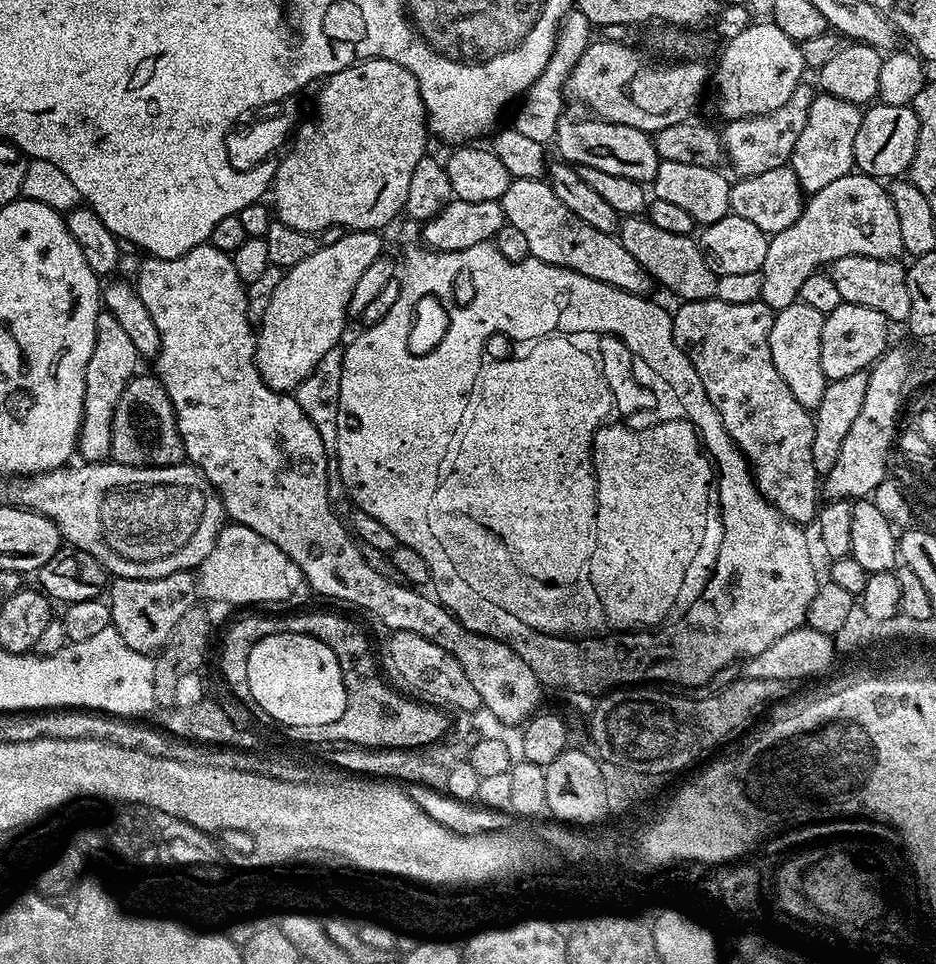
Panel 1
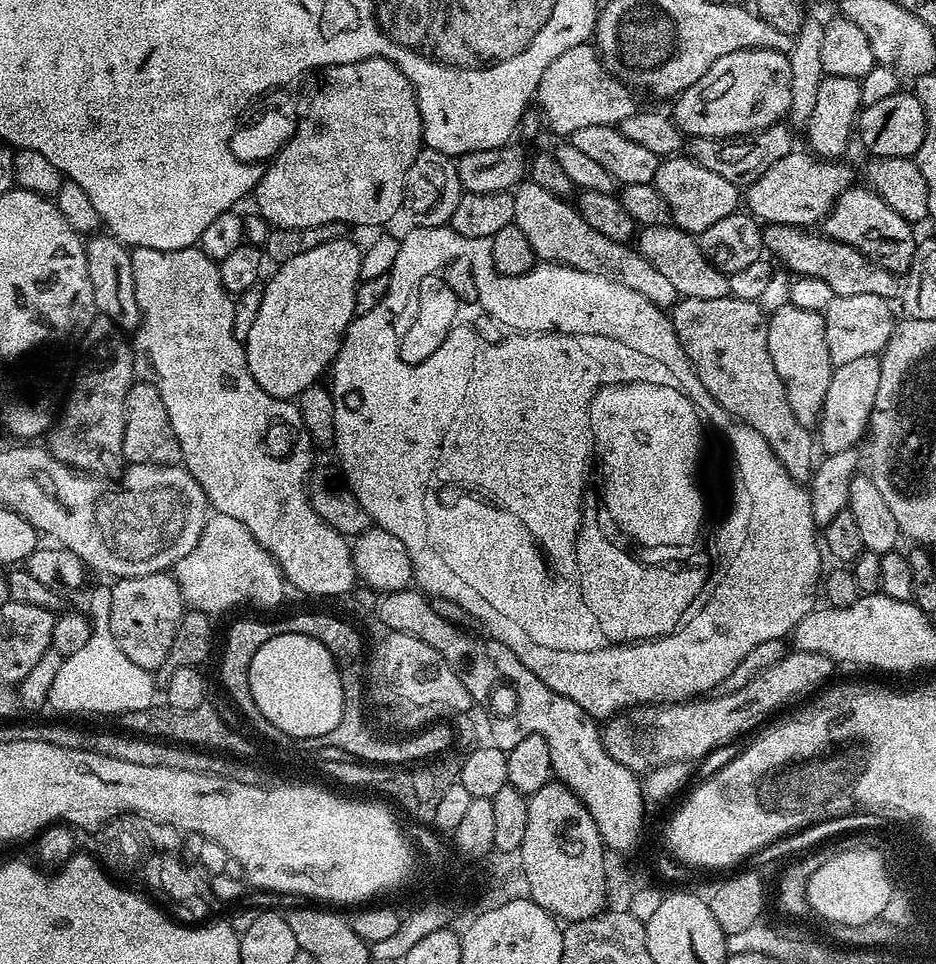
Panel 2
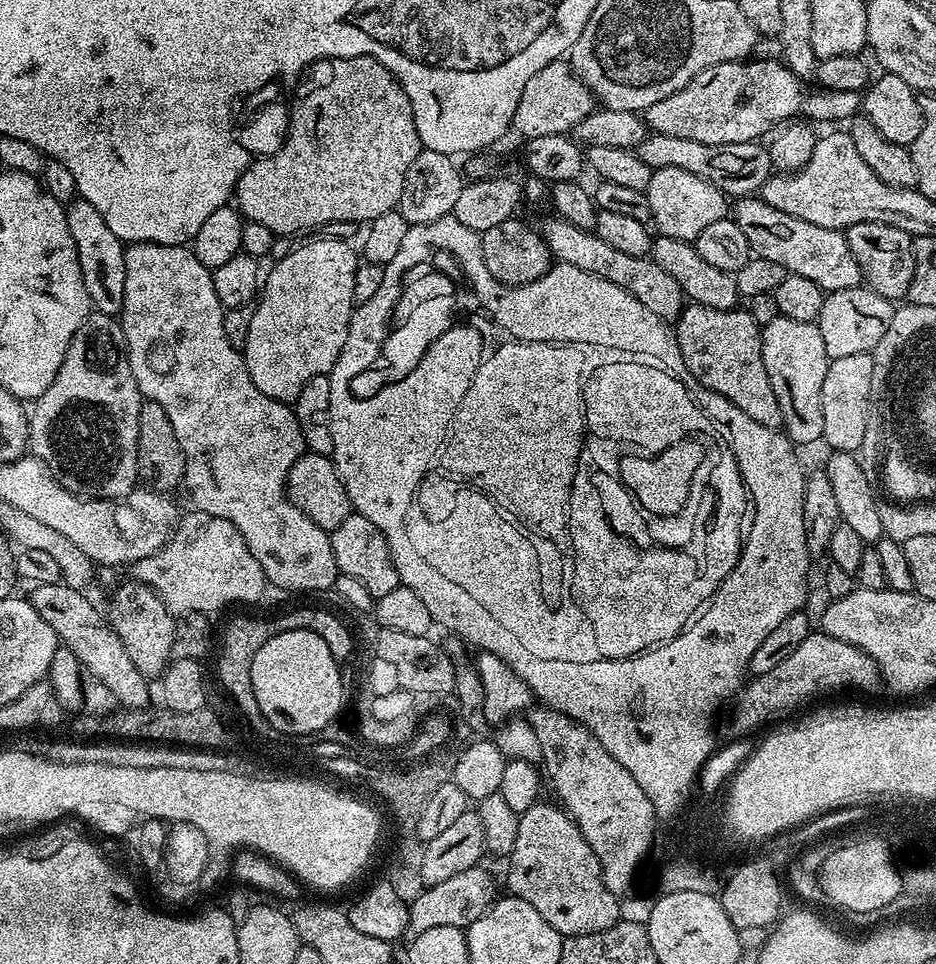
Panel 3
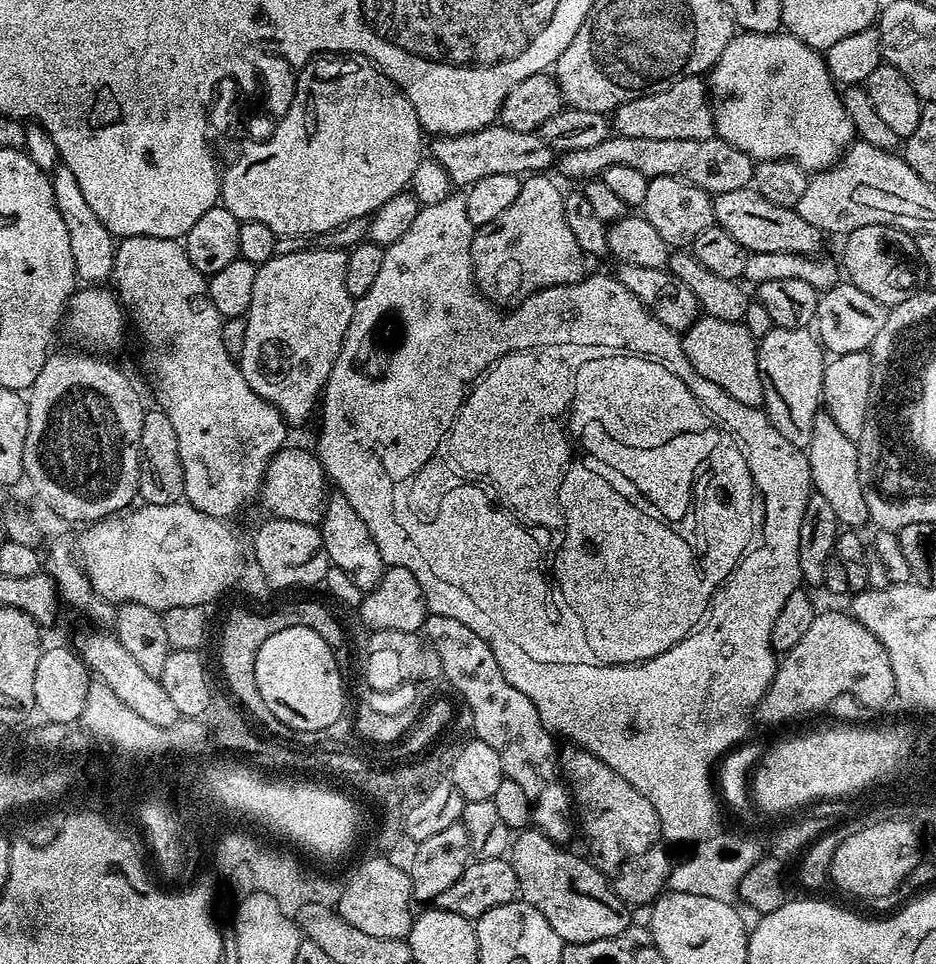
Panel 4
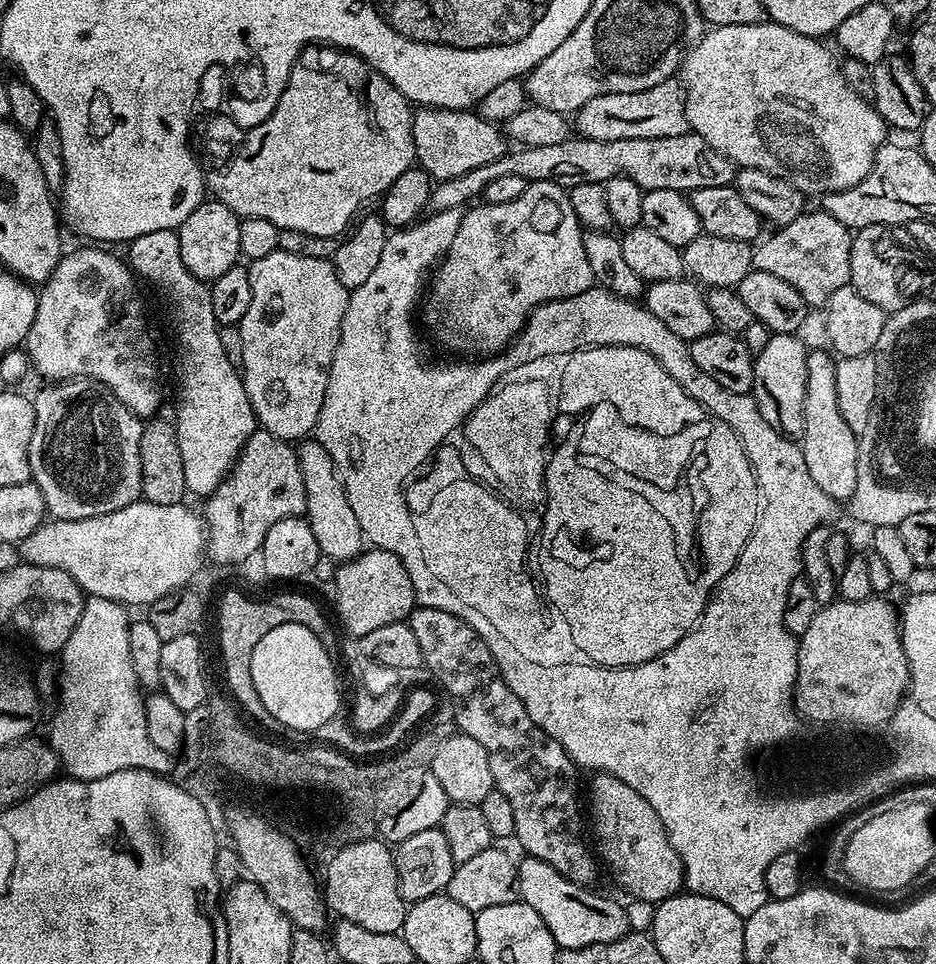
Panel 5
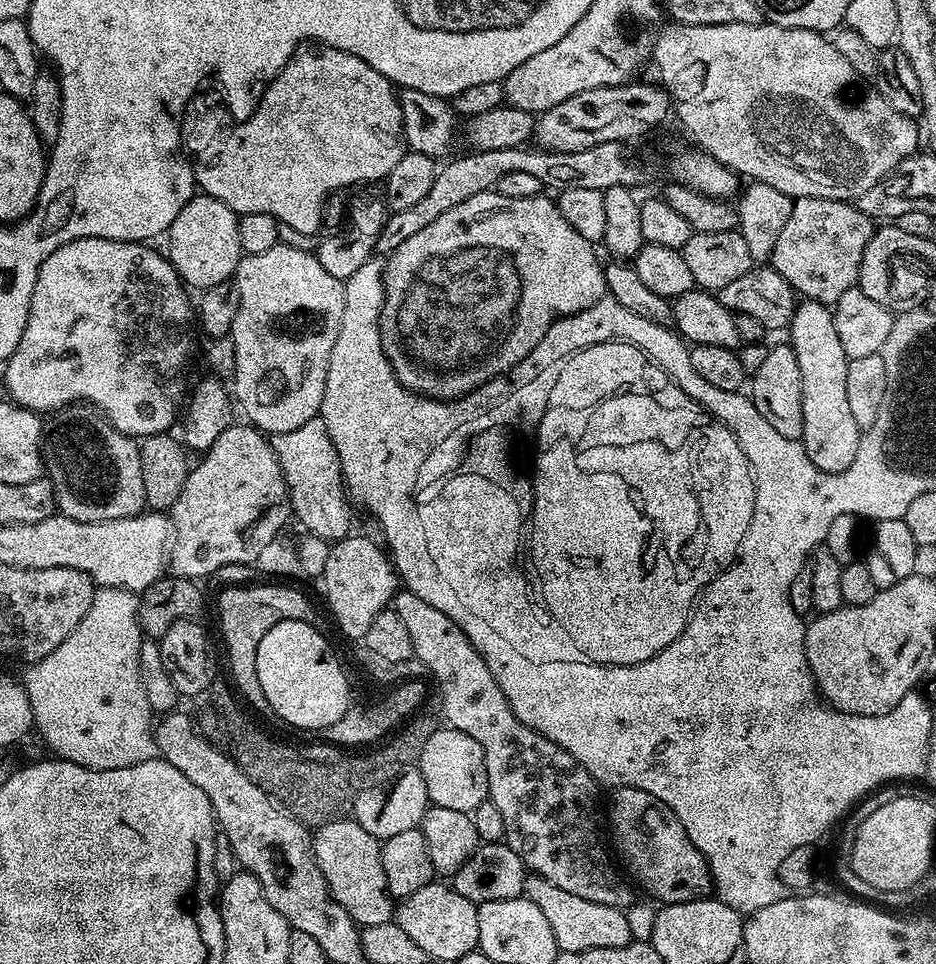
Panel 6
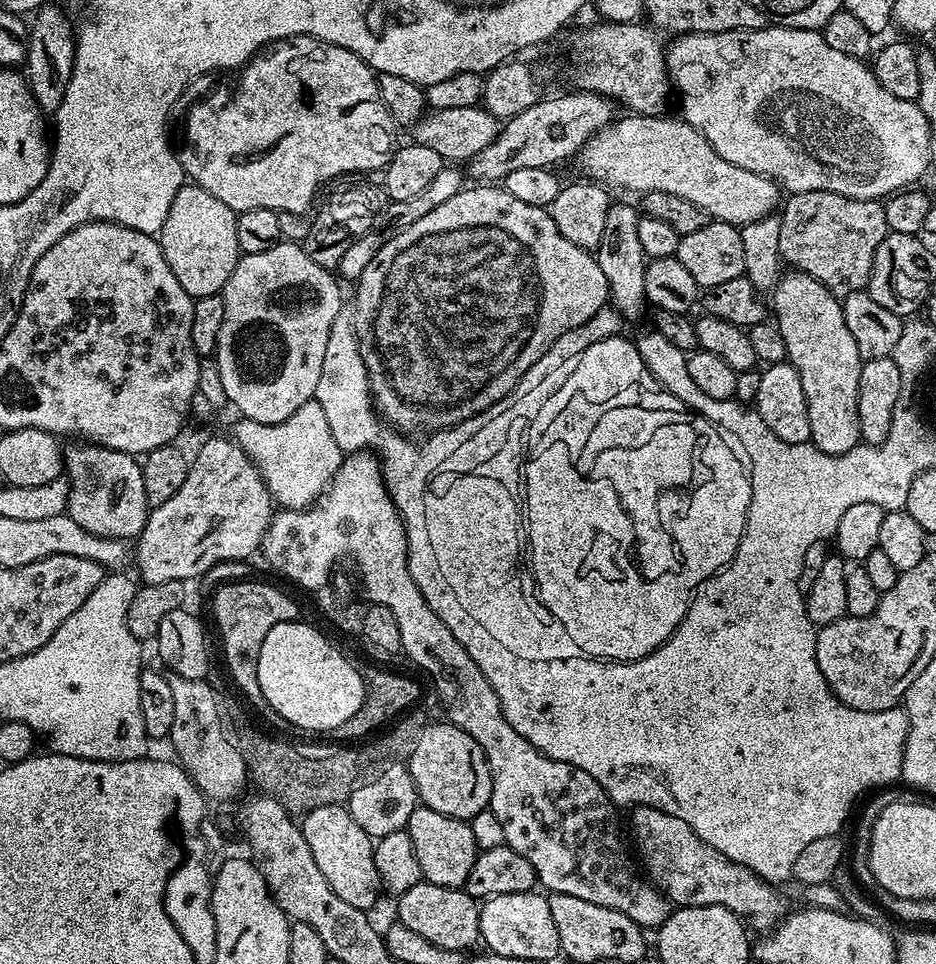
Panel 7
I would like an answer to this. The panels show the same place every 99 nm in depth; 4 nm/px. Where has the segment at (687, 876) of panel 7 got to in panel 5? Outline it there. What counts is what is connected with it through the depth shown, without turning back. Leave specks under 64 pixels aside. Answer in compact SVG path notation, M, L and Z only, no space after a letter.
M597 772L591 779L592 785L586 788L586 804L592 807L590 832L596 835L599 859L608 863L613 878L634 899L645 900L649 906L677 895L685 887L684 867L674 846L670 846L662 818L658 818L650 802L646 802L638 790L626 786L626 782L605 772Z

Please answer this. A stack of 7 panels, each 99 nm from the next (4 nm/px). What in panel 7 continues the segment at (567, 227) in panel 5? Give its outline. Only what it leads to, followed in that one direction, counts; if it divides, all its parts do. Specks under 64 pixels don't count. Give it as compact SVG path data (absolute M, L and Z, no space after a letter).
M464 186L454 197L447 199L442 206L435 207L430 214L423 215L418 222L413 222L400 231L394 232L384 246L374 255L366 270L362 271L356 288L356 308L354 307L354 323L356 337L360 343L360 353L366 362L368 381L372 391L372 402L377 412L393 429L404 434L424 432L431 434L443 428L452 428L463 420L473 420L478 413L494 406L502 398L516 391L516 383L550 350L550 346L566 330L574 330L574 326L582 326L582 322L590 322L598 310L609 303L606 274L602 274L602 266L598 266L595 255L587 248L574 246L574 242L566 242L562 238L562 230L554 222L548 209L529 206L514 198L502 186Z

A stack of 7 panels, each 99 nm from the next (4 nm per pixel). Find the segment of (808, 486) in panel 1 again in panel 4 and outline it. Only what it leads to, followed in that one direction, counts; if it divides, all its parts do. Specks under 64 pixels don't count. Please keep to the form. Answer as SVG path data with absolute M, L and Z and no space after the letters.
M701 315L682 333L680 341L686 358L690 358L690 366L694 366L702 378L722 386L730 398L738 398L738 402L746 402L746 406L763 405L762 374L758 370L756 353L758 340L746 330L743 322L722 322L722 318Z

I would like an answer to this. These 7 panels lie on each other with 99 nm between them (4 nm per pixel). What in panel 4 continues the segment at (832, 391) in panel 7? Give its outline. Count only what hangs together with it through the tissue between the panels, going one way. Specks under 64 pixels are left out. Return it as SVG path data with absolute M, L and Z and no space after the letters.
M825 410L814 418L814 430L810 434L807 446L808 469L812 475L812 486L815 492L822 494L830 502L834 514L838 514L841 525L856 530L859 524L868 524L868 498L864 494L862 483L862 469L860 467L860 449L857 441L846 438L842 434L834 418Z

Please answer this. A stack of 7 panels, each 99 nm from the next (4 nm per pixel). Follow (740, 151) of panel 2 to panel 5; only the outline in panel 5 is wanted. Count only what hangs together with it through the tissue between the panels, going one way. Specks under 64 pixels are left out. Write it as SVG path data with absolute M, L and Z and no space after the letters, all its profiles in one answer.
M691 130L674 138L622 138L611 142L578 136L557 145L519 147L458 178L439 181L432 189L427 209L431 213L461 209L469 205L472 198L481 197L486 186L503 175L517 175L528 183L552 181L565 190L589 182L603 184L612 177L630 178L638 182L645 193L650 190L678 190L691 194L694 190L702 190L702 186L729 186L735 181L737 171L737 165L726 158L726 154L718 154L706 138Z

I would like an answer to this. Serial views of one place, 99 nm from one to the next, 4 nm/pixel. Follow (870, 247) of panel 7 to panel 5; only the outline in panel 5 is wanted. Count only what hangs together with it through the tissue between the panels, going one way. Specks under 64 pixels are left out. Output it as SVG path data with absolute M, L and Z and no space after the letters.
M805 210L794 222L779 225L773 236L765 235L752 249L752 267L762 274L774 274L790 282L809 306L827 304L834 290L850 284L850 250L853 229L847 228L828 212Z

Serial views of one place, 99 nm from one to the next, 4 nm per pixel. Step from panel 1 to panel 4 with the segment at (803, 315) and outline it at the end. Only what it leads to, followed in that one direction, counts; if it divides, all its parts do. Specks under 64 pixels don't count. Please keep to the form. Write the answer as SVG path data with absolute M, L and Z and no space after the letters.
M772 328L770 334L759 337L756 353L758 370L762 374L764 403L774 430L794 446L807 449L814 430L814 418L822 410L826 349L819 335L808 328Z

